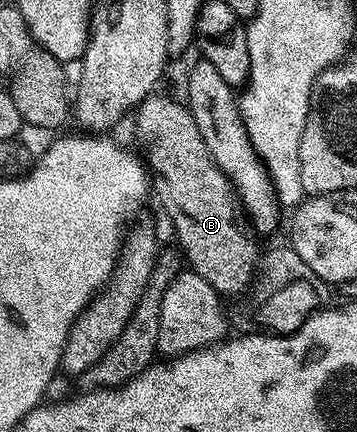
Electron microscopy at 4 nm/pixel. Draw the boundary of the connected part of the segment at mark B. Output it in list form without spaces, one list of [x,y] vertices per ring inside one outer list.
[[[161,92],[149,94],[142,103],[136,108],[136,115],[138,114],[138,134],[146,141],[146,154],[144,153],[144,162],[152,175],[152,190],[156,195],[158,194],[158,202],[162,205],[164,213],[170,217],[170,222],[174,225],[174,234],[178,237],[178,246],[182,249],[180,251],[181,257],[184,259],[185,265],[194,273],[204,276],[204,280],[208,280],[208,284],[212,284],[212,288],[216,293],[223,296],[229,294],[242,294],[250,286],[250,281],[255,281],[256,271],[260,266],[260,251],[258,252],[259,239],[252,233],[251,227],[248,225],[247,219],[244,217],[244,211],[239,203],[237,194],[234,193],[234,186],[228,180],[228,176],[224,176],[224,172],[216,164],[216,160],[212,160],[212,156],[208,152],[208,144],[204,144],[204,136],[200,136],[200,128],[196,128],[196,120],[192,116],[190,107],[185,104],[173,102],[170,98],[165,98]]]

